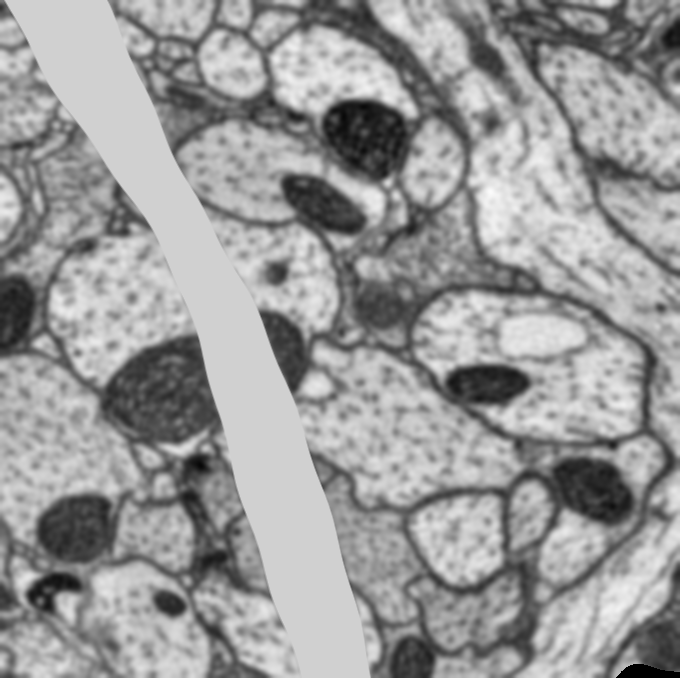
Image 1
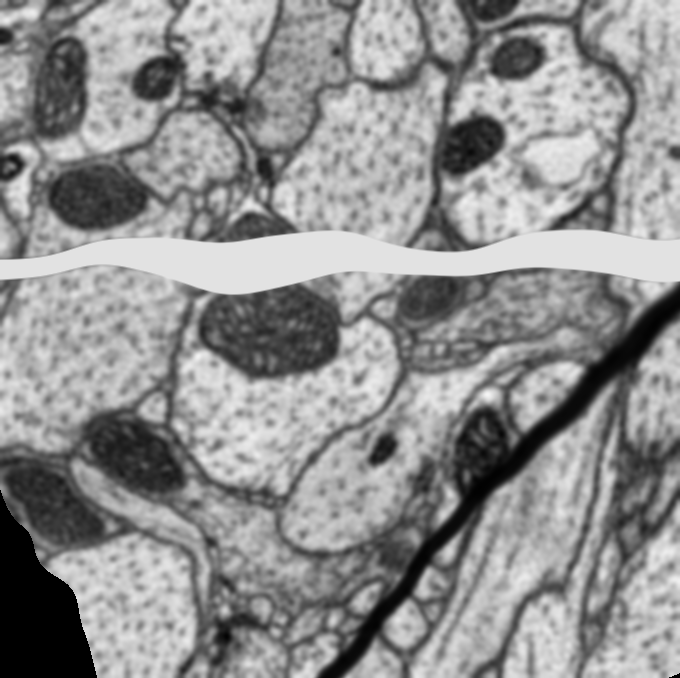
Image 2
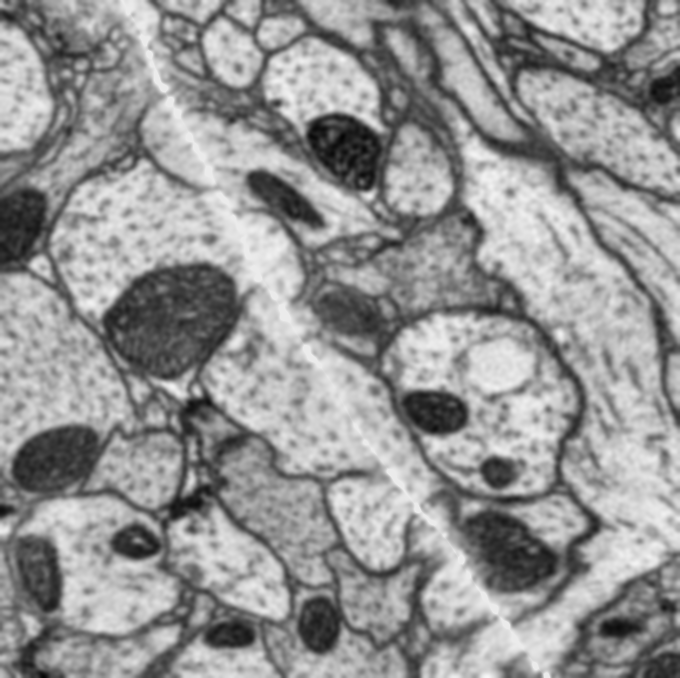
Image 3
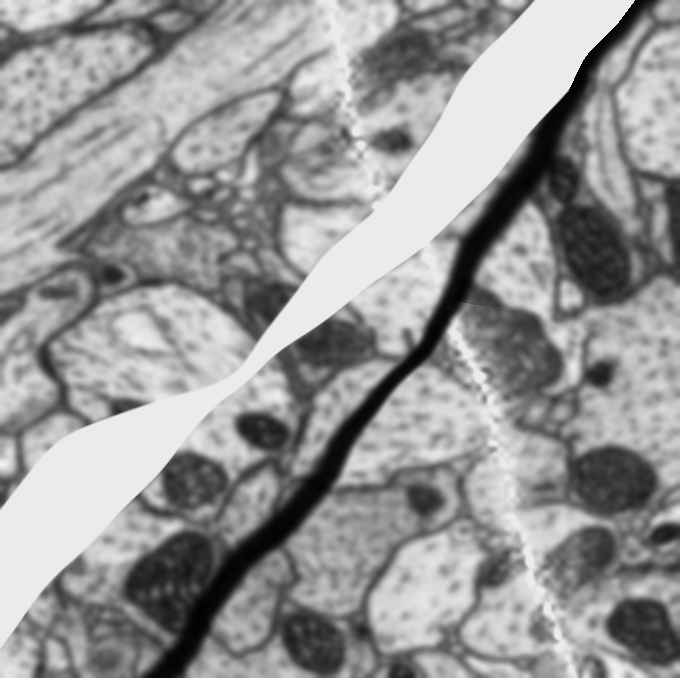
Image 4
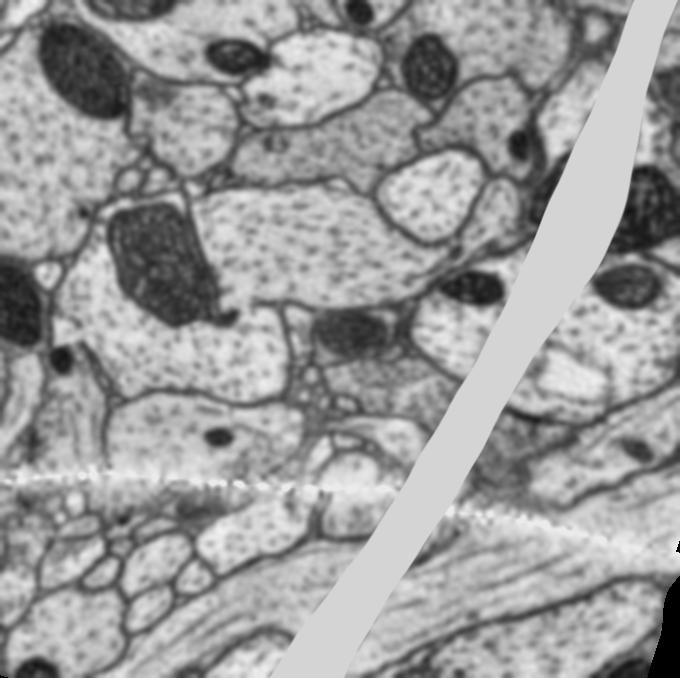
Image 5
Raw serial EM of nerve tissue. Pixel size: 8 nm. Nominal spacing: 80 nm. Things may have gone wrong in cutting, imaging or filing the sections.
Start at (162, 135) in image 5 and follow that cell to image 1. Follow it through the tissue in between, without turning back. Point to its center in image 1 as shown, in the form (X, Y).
(169, 536)

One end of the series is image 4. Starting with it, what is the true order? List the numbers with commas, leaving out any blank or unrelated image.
4, 5, 2, 3, 1

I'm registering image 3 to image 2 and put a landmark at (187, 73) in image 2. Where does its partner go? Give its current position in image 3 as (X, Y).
(168, 532)

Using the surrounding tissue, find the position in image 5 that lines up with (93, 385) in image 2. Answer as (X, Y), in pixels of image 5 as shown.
(7, 218)

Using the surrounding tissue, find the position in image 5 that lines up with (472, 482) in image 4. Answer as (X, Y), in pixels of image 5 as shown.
(224, 156)

